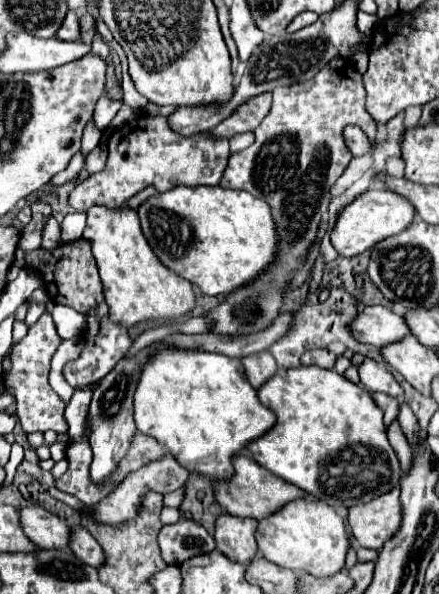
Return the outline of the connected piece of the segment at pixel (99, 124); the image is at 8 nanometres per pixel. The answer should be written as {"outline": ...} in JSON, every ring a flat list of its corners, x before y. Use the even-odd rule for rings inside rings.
{"outline":[[99,98,97,106,95,106,95,114,93,114,93,124,97,130,105,130,109,126,109,122,115,118,117,110,121,108,121,102,111,102,109,98]]}

